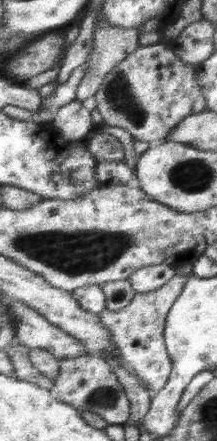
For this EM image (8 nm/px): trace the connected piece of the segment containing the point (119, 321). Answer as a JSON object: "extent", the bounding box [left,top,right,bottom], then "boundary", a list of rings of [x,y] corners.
{"extent":[98,272,190,394],"boundary":[[[176,272],[174,277],[166,285],[150,293],[138,293],[130,301],[128,307],[120,311],[110,311],[108,309],[98,314],[104,327],[112,335],[112,343],[120,351],[121,359],[129,365],[135,376],[154,394],[163,390],[170,381],[171,370],[173,369],[172,359],[167,352],[165,339],[163,336],[164,325],[170,307],[185,285],[187,285],[190,274]]]}

